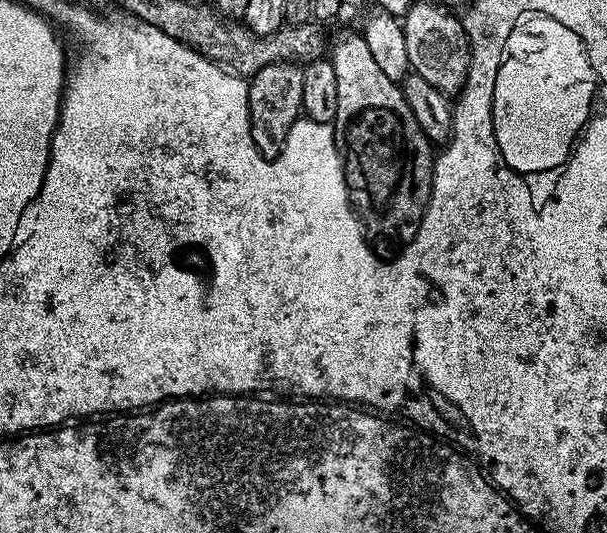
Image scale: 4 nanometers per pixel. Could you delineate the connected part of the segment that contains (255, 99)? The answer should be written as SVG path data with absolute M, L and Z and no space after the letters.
M275 64L262 66L248 80L248 109L250 110L250 134L252 144L265 158L275 158L280 155L286 142L286 134L290 134L290 126L302 116L302 74L303 67L299 64Z

